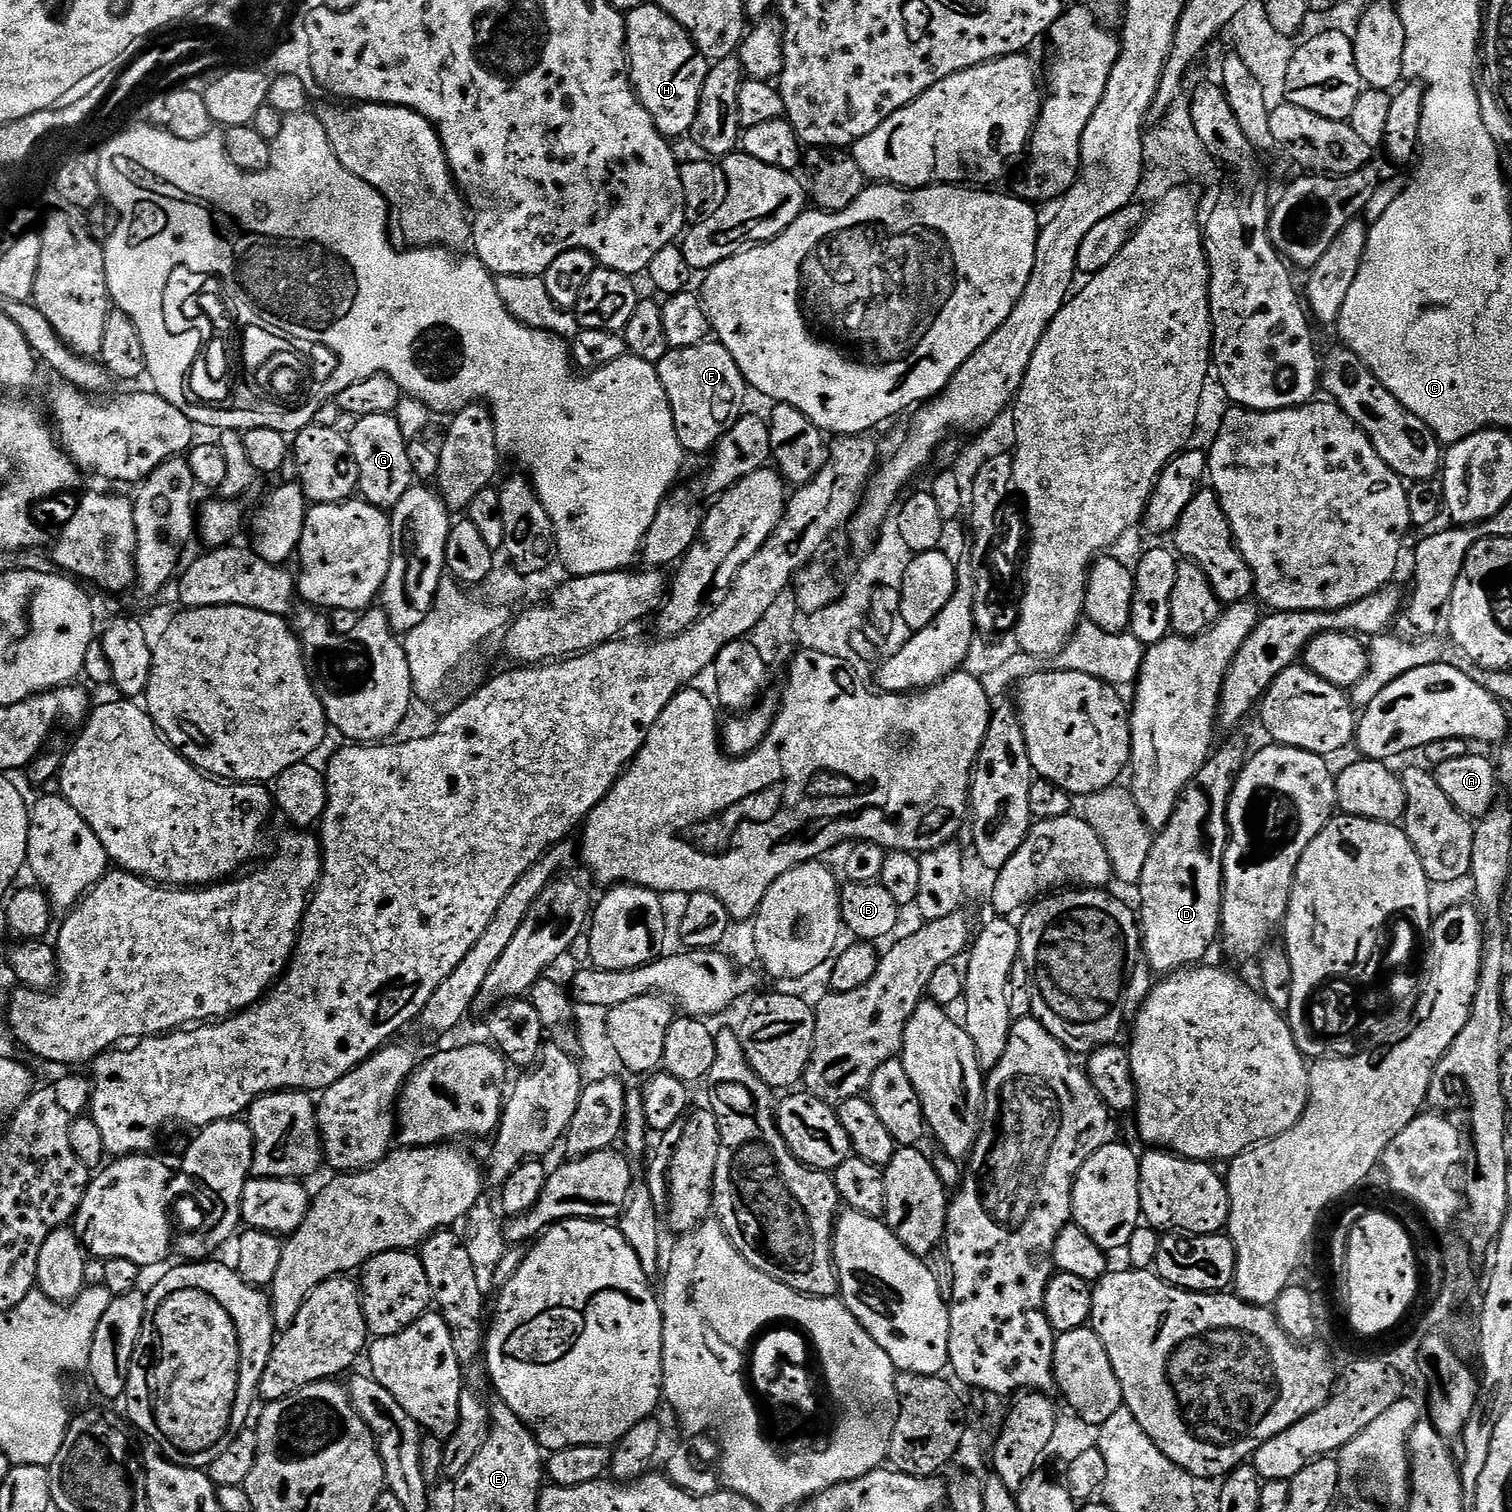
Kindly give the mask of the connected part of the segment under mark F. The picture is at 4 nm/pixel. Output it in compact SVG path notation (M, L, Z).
M719 342L671 349L656 369L670 402L678 442L685 453L711 453L745 411L746 385L742 370L738 370L732 355Z

